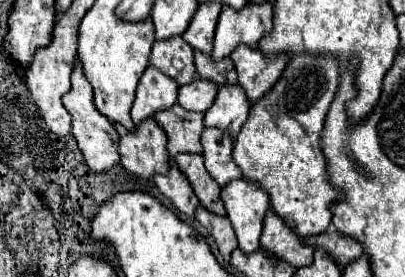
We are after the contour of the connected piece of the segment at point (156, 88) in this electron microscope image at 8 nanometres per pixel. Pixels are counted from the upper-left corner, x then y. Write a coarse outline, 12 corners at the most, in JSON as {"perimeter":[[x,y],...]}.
{"perimeter":[[147,69],[131,107],[133,123],[177,103],[177,85]]}

